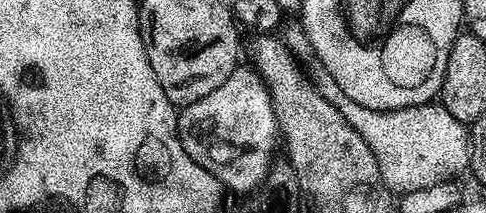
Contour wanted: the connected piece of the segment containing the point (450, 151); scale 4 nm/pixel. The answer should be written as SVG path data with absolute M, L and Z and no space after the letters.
M332 79L319 84L318 92L336 108L340 114L360 134L372 150L378 163L382 180L391 193L403 194L424 187L436 186L451 178L457 172L466 172L470 158L470 138L467 125L461 124L441 103L417 104L407 108L393 108L390 112L381 112L365 108L363 104L352 102L340 86Z

